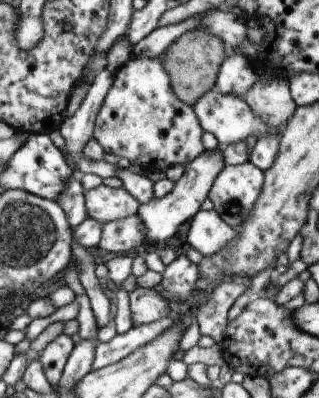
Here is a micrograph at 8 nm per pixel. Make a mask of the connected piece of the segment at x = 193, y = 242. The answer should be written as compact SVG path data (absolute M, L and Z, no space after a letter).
M200 209L191 216L186 242L205 257L218 252L234 233L235 230L222 220L214 209Z

